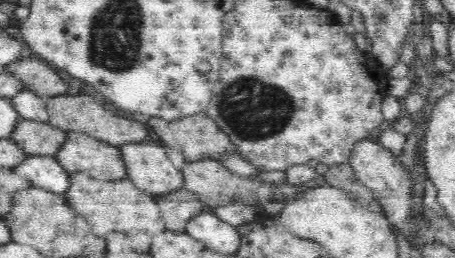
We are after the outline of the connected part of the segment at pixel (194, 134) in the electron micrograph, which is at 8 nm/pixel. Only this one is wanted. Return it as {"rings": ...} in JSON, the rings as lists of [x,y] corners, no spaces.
{"rings":[[[206,111],[177,120],[165,120],[159,117],[149,117],[147,126],[159,136],[165,147],[181,152],[186,161],[201,159],[217,159],[225,153],[235,154],[235,147],[229,142],[229,137],[206,115]]]}

